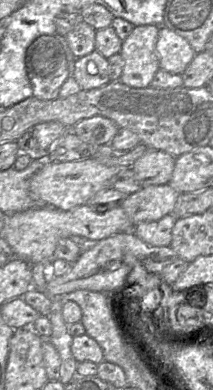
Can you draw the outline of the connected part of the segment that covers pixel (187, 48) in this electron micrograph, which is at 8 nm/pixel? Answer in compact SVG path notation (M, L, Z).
M160 26L156 52L160 69L182 75L196 55L189 42L174 31Z

